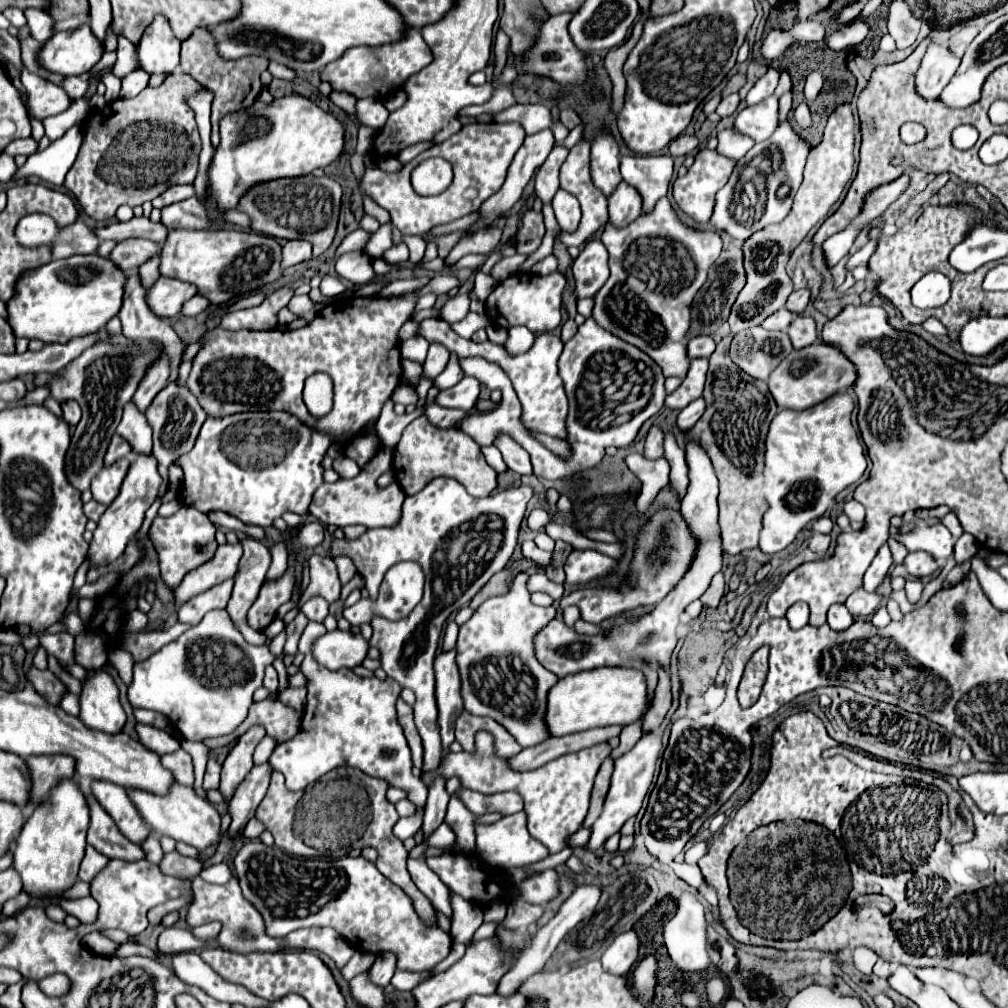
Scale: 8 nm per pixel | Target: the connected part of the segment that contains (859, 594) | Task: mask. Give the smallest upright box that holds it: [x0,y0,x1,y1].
[847,589,881,617]

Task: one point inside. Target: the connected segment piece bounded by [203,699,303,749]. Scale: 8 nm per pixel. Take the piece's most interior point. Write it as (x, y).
(281, 722)

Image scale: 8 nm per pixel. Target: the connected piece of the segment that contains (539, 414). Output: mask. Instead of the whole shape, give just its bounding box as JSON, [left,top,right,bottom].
[421,319,567,439]

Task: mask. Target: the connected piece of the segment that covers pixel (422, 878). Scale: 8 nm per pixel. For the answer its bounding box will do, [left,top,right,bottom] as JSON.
[407,859,451,919]

